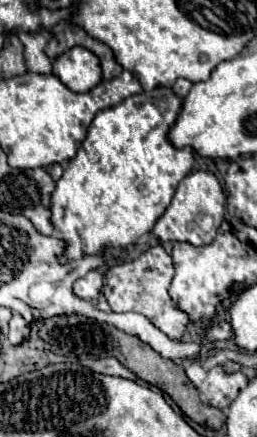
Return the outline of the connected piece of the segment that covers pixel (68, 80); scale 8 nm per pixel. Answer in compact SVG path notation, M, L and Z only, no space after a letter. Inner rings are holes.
M73 47L53 61L53 75L57 75L71 91L83 93L101 81L101 65L91 51Z

